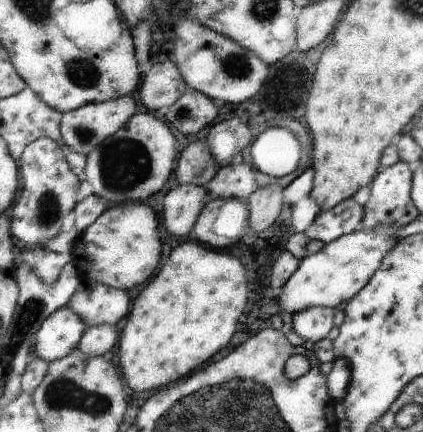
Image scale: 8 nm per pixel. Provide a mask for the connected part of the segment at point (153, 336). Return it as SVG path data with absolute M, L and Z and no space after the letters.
M200 241L176 247L164 269L134 303L120 341L120 367L134 391L154 391L198 371L230 343L246 311L250 281L234 255L208 249Z

